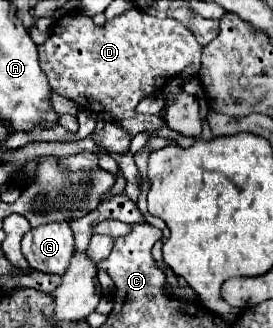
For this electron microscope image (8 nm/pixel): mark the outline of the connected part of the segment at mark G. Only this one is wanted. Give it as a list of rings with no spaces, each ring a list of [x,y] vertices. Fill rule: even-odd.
[[[67,221],[45,223],[25,233],[21,251],[31,269],[63,275],[73,255],[73,233]]]

